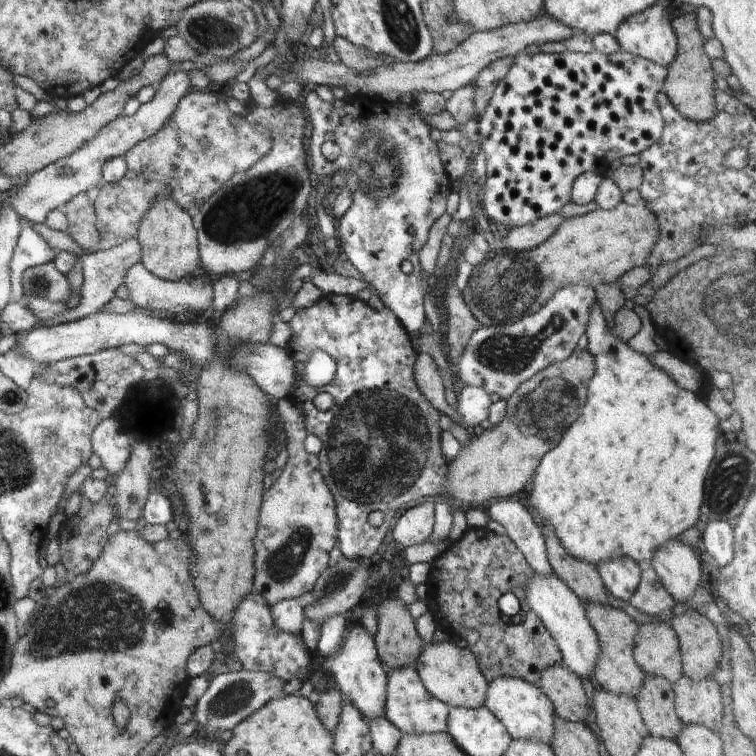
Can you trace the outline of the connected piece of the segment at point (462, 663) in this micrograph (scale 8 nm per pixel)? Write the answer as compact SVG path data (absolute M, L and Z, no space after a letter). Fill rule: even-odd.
M436 642L425 644L422 648L422 654L416 660L414 666L419 674L422 684L426 690L444 704L450 707L464 707L470 709L484 707L486 702L486 690L488 690L488 681L482 674L476 657L468 648L460 648L452 643Z

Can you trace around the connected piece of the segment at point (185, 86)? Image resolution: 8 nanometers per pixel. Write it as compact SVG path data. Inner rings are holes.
M182 70L167 74L161 84L156 87L154 98L140 108L132 116L120 115L110 124L106 124L92 140L85 142L74 154L59 158L46 168L31 174L22 186L12 188L8 192L8 202L14 208L19 217L27 218L35 226L42 224L48 216L48 212L54 209L63 209L64 205L78 194L88 192L100 183L102 166L106 160L116 156L125 156L126 152L140 140L146 140L156 134L172 116L176 105L182 97L192 90L190 76Z

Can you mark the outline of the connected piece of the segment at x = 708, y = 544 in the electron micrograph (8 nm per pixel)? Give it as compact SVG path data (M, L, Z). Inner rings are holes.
M710 520L704 529L701 547L716 560L719 567L726 566L734 556L733 523Z

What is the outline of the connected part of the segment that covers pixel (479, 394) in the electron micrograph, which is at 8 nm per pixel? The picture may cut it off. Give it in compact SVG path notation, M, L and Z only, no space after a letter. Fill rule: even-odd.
M478 386L464 387L457 396L457 400L456 412L460 414L458 423L462 427L466 427L470 431L478 429L480 423L488 418L492 400L486 390L482 390Z

